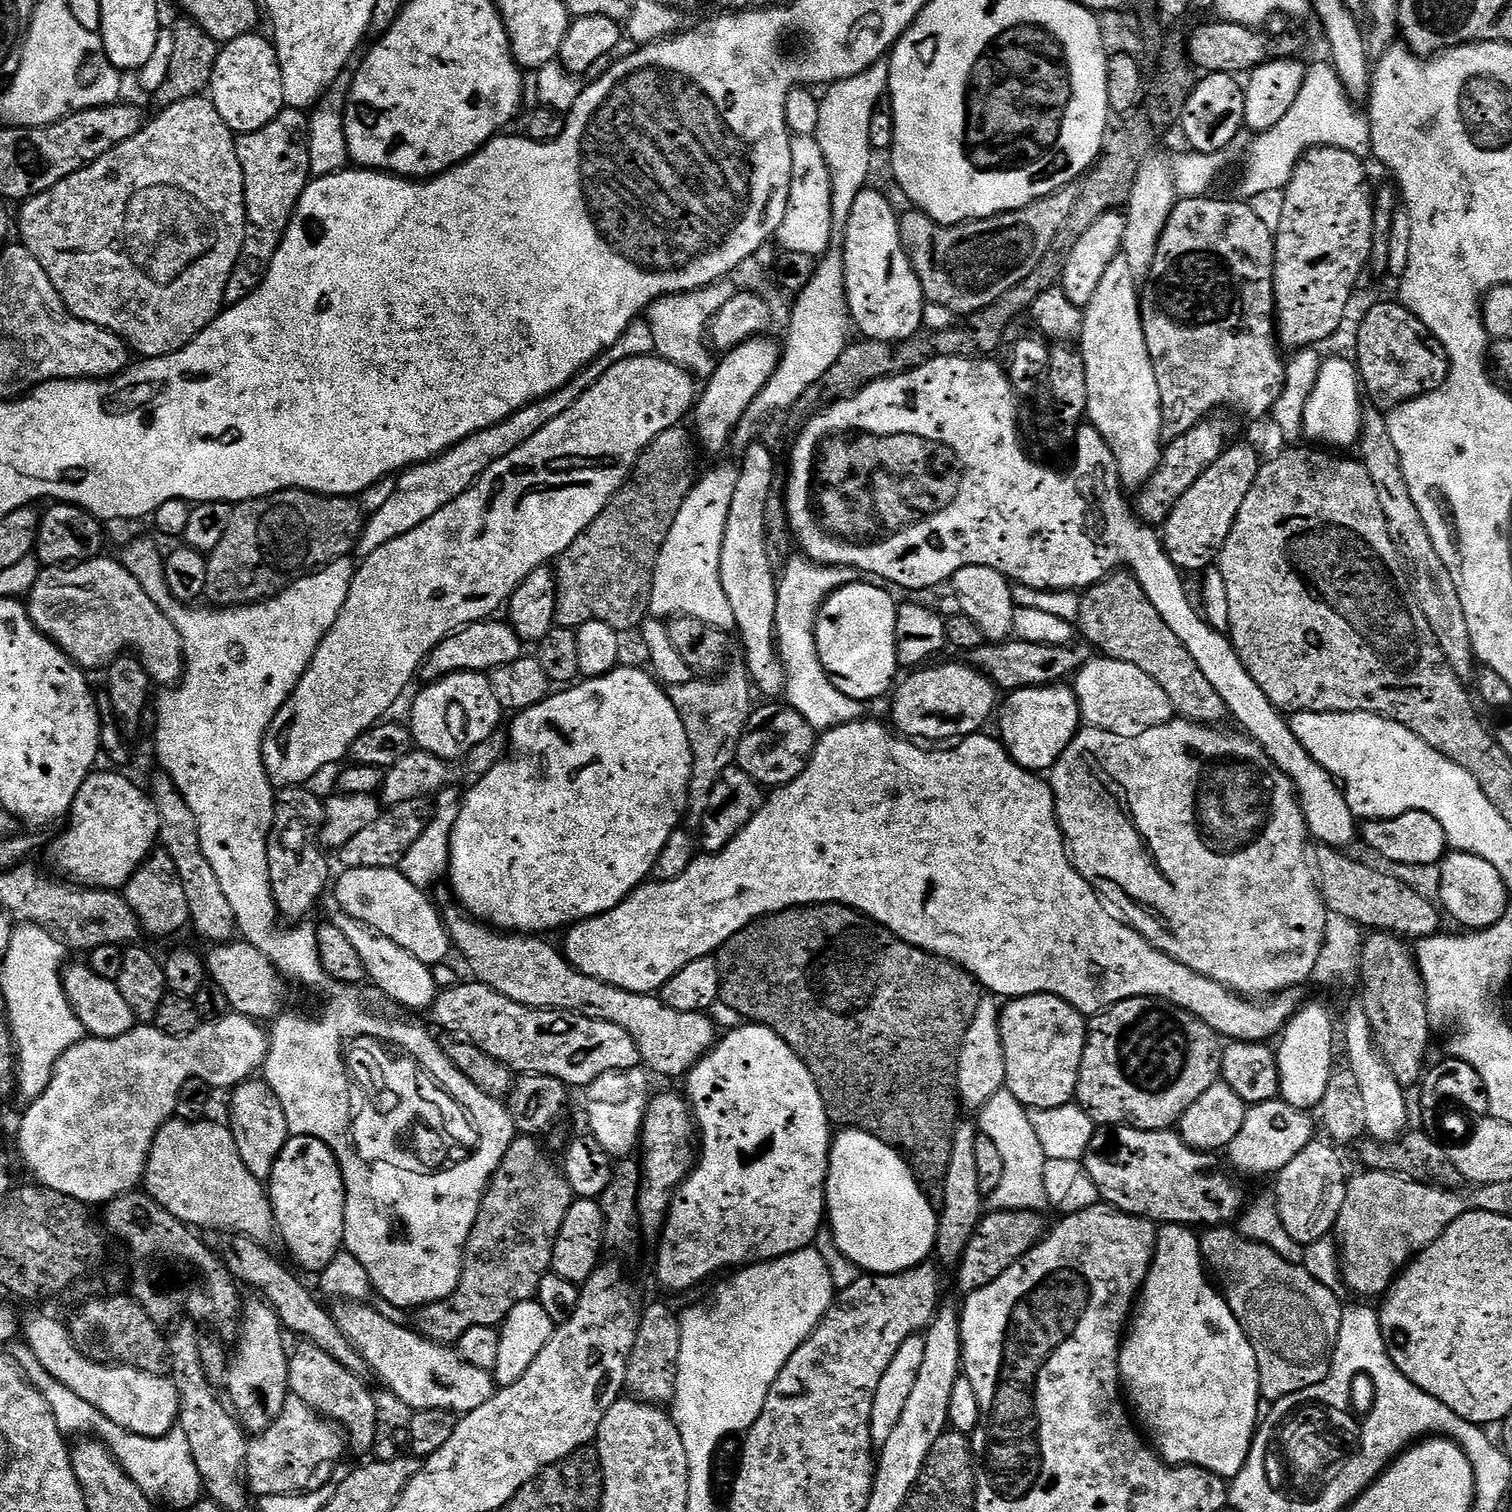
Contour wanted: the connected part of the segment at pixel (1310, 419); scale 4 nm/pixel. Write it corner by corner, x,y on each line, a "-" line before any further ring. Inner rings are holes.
1332,356
1323,361
1318,370
1318,378
1314,382
1314,390
1310,398
1304,404
1304,426
1302,429
1305,437
1309,436
1311,443
1316,446
1327,446
1332,450
1344,450
1357,443
1360,438
1360,414
1362,411
1362,381
1358,375
1358,369
1351,359
1339,360

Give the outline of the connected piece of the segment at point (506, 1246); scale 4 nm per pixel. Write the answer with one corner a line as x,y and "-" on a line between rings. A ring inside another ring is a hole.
517,1135
506,1150
498,1170
484,1191
478,1218
470,1230
458,1286
445,1300
423,1305
415,1313
415,1331
425,1339
452,1346
460,1341
466,1330
474,1326
496,1328
503,1324
514,1306
533,1299
542,1278
549,1275
554,1258
554,1242
558,1238
558,1230
562,1230
566,1210
570,1210
574,1197
564,1180
563,1171
548,1161
547,1154
540,1149
540,1143
539,1139
531,1136

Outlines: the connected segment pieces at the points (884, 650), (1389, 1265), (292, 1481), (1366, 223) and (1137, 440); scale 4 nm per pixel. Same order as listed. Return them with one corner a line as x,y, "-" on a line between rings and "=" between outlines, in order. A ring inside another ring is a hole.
861,582
839,588
825,600
816,619
816,645
822,666
832,677
834,686
842,690
842,694
861,702
876,700
884,695
887,697
893,687
892,679
898,671
896,662
898,600
887,591
891,592
876,582
=
1364,1170
1361,1173
1361,1176
1348,1180
1346,1198
1342,1202
1334,1232
1338,1237
1342,1280
1346,1288
1348,1284
1349,1290
1360,1296
1380,1298
1388,1291
1401,1269
1425,1252
1466,1211
1466,1204
1458,1193
1447,1192
1444,1188
1431,1188
1416,1178
1405,1178
1391,1172
=
289,1395
282,1414
266,1431
253,1435
248,1441
244,1462
247,1491
253,1497
268,1495
295,1496
313,1487
312,1479
328,1464
328,1452
336,1444
346,1444
339,1429
319,1413
306,1406
297,1396
=
1312,148
1305,152
1292,171
1292,177
1287,188
1284,189
1285,202
1282,209
1282,222
1274,233
1276,241
1276,257
1274,258
1274,298
1276,299
1275,319
1278,321
1278,340
1285,349
1299,350
1301,348
1311,348
1320,346
1323,340
1328,340
1340,328
1340,323
1344,320
1344,315
1348,312
1348,303
1352,300
1352,291
1356,288
1356,283
1360,280
1360,275
1368,268
1368,255
1372,245
1372,210
1374,207
1373,189
1368,189
1368,176
1364,173
1365,161
1359,156
1350,154
1346,150
1337,148
=
1121,254
1110,262
1094,298
1084,308
1084,329
1078,351
1085,362
1089,402
1086,420
1102,434
1118,462
1120,483
1125,489
1140,490
1158,470
1162,459
1162,394
1146,350
1146,334
1140,317
1138,277

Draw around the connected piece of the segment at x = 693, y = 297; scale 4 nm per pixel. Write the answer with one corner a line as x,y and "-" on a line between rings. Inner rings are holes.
725,278
698,291
664,296
652,303
646,313
646,321
652,330
655,355
674,365
687,368
699,381
706,382
712,377
718,362
716,358
710,358
709,349
706,346
705,349
701,342
718,310
736,296
738,288
732,282
731,279

